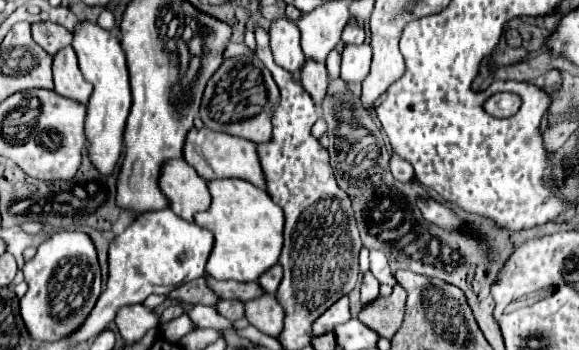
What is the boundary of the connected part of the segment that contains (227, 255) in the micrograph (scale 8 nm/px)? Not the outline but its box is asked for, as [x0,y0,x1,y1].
[196,179,284,281]

